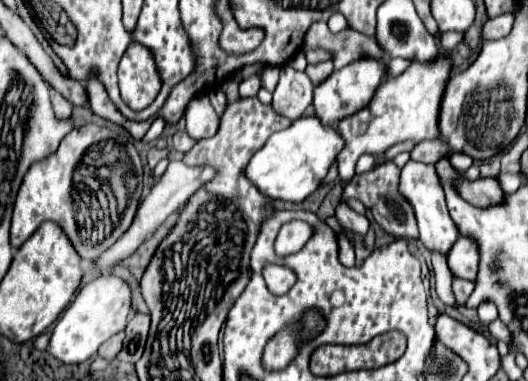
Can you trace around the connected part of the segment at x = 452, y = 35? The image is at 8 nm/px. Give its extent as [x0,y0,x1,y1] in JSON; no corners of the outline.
[440,32,464,50]

